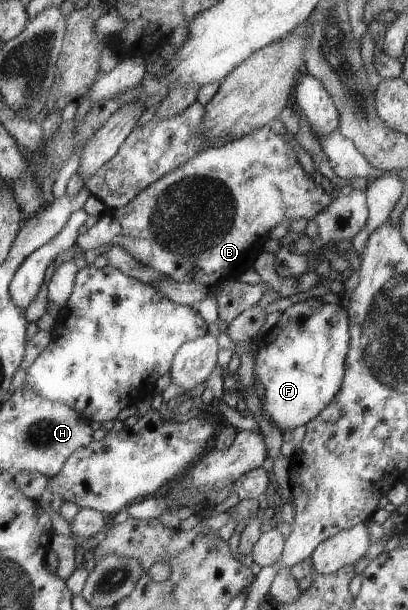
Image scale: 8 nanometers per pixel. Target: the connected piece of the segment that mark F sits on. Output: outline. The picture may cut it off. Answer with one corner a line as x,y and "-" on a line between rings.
321,298
307,299
298,302
281,313
279,322
268,330
257,342
257,356
255,356
254,378
265,388
265,398
261,401
263,416
277,428
295,430
314,420
339,393
343,378
346,376
346,358
350,352
350,318
347,310
341,305
323,304

